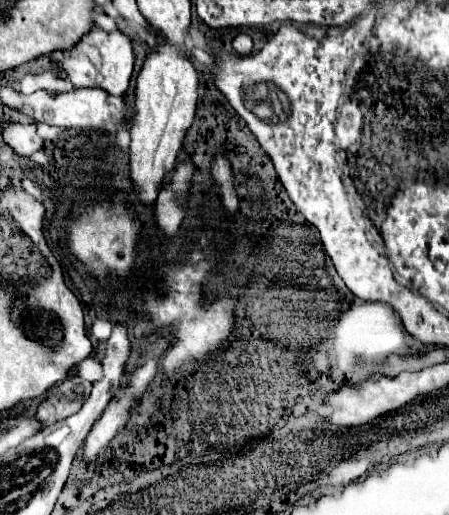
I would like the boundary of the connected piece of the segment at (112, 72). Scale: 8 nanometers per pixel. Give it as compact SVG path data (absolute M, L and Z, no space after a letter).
M95 26L89 34L85 34L73 50L69 50L67 58L63 60L61 68L67 74L67 78L81 88L103 88L111 96L123 96L129 88L129 80L133 74L133 46L131 40L117 32L105 32L99 26Z

